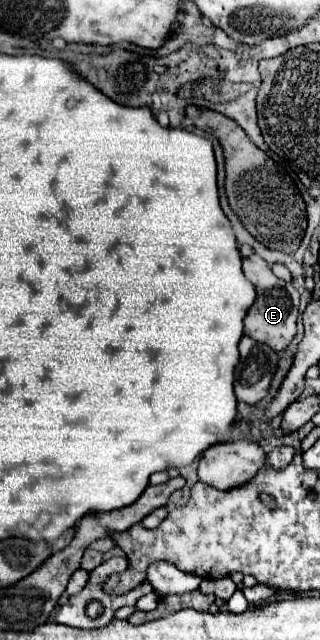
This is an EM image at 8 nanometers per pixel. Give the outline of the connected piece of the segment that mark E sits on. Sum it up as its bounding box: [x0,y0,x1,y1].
[242,254,300,352]

